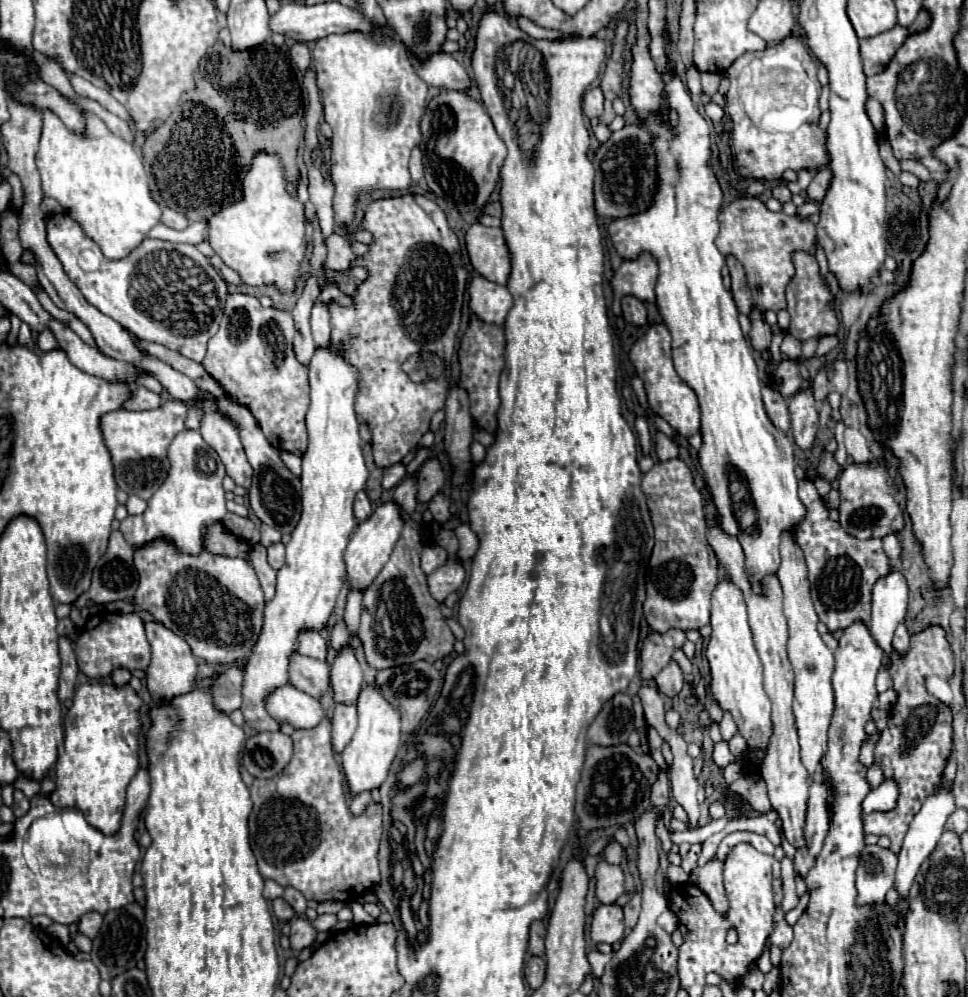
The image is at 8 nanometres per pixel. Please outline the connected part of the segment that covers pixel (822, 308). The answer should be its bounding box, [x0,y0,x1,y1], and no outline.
[786,250,840,342]

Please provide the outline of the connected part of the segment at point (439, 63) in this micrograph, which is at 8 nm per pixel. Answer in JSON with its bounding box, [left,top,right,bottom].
[416,54,470,92]

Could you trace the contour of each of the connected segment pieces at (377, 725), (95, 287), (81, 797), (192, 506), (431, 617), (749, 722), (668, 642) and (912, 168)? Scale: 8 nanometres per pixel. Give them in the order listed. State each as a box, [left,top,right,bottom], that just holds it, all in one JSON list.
[[342,686,400,796],[48,212,228,362],[50,682,144,836],[120,430,226,554],[358,520,456,670],[706,580,772,748],[640,630,686,680],[902,160,930,180]]

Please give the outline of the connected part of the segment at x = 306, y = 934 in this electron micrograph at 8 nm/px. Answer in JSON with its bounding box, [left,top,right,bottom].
[290,918,316,950]

